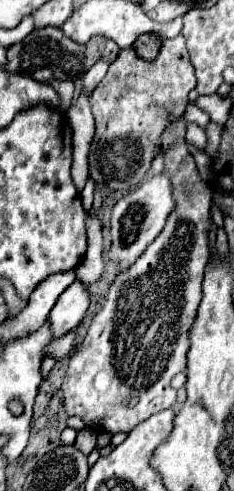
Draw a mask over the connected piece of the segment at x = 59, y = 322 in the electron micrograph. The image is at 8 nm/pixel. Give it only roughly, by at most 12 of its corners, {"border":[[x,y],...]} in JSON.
{"border":[[74,280],[50,312],[60,338],[82,322],[90,306],[88,286]]}

